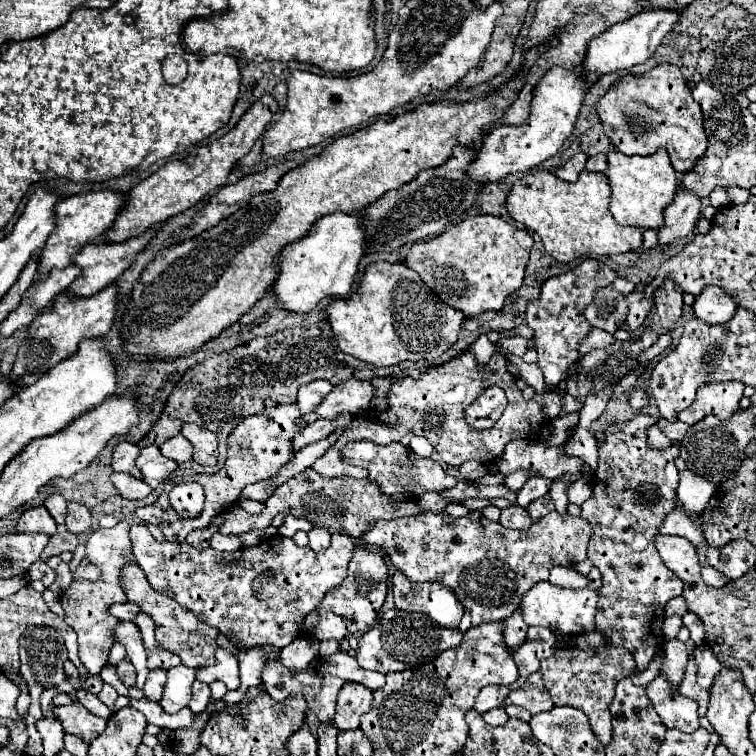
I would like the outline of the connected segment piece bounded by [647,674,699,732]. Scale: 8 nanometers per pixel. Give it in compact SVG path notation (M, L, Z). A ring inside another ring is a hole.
M663 674L649 682L647 696L667 728L677 728L681 732L693 732L699 728L697 702L681 694L673 694L673 688L669 686L669 680Z

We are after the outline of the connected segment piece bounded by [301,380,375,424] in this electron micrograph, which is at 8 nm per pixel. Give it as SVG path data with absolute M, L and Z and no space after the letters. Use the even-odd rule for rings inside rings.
M365 380L343 382L339 386L333 386L331 394L325 396L325 400L321 402L321 406L317 406L317 410L303 414L301 422L309 424L309 422L315 422L315 420L321 420L321 418L333 420L341 412L357 414L357 412L369 408L373 394L375 394L375 388L371 386L371 382L365 382Z

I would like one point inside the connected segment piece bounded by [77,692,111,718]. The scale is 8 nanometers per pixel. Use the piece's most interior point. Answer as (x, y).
(92, 703)

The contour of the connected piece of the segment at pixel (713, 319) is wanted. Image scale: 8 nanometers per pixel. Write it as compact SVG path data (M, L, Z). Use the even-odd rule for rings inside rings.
M707 286L695 298L693 310L695 310L695 316L705 320L707 324L723 324L733 318L735 310L737 310L737 302L729 294L725 294L725 290Z

